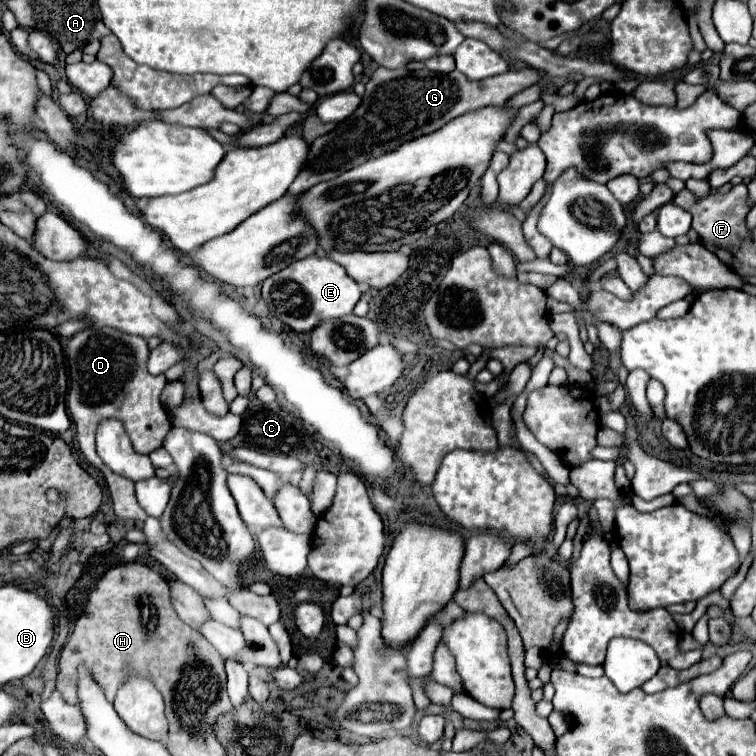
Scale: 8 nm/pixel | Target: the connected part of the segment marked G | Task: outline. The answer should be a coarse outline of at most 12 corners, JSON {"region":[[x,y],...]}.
{"region":[[378,67],[286,195],[504,105],[544,71]]}

